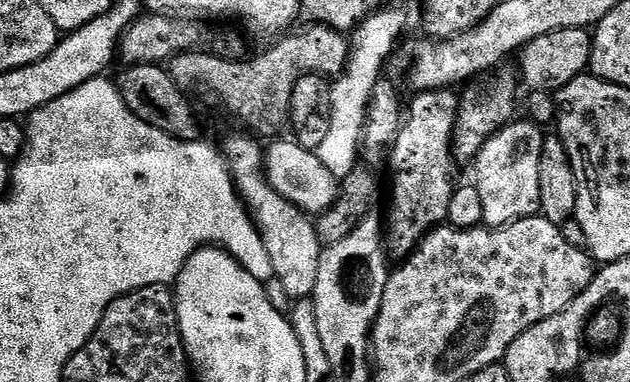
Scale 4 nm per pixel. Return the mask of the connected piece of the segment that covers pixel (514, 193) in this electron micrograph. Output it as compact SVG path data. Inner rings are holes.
M511 120L502 126L479 151L473 163L473 185L478 187L487 227L510 226L522 218L535 217L540 211L540 152L543 127L529 120Z

